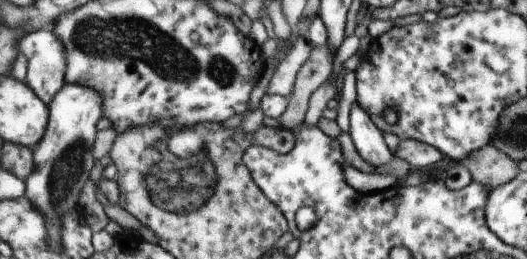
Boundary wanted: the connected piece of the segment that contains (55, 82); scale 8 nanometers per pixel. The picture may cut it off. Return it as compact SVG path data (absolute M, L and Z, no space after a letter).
M40 29L17 42L28 60L27 82L39 97L50 103L64 85L66 56L60 38L51 30Z

